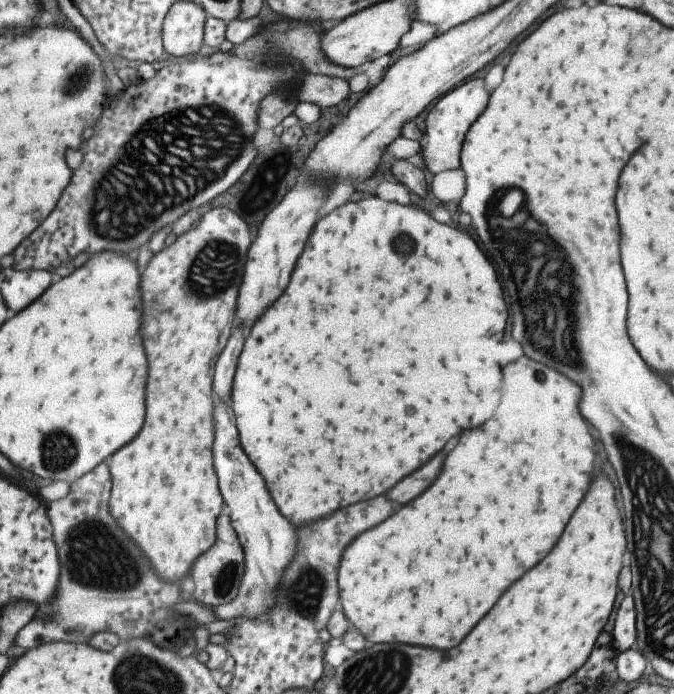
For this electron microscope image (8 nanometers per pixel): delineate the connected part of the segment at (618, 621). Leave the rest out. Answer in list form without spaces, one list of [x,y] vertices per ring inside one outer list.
[[[629,594],[623,598],[623,602],[619,604],[615,612],[611,634],[613,646],[618,653],[631,648],[633,642],[636,641],[635,608]]]

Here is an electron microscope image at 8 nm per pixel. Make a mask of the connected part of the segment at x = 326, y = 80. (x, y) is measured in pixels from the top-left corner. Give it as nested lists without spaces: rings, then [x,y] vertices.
[[[308,72],[304,73],[303,80],[297,88],[297,99],[300,102],[311,102],[319,108],[341,106],[350,93],[348,82],[345,80]]]

